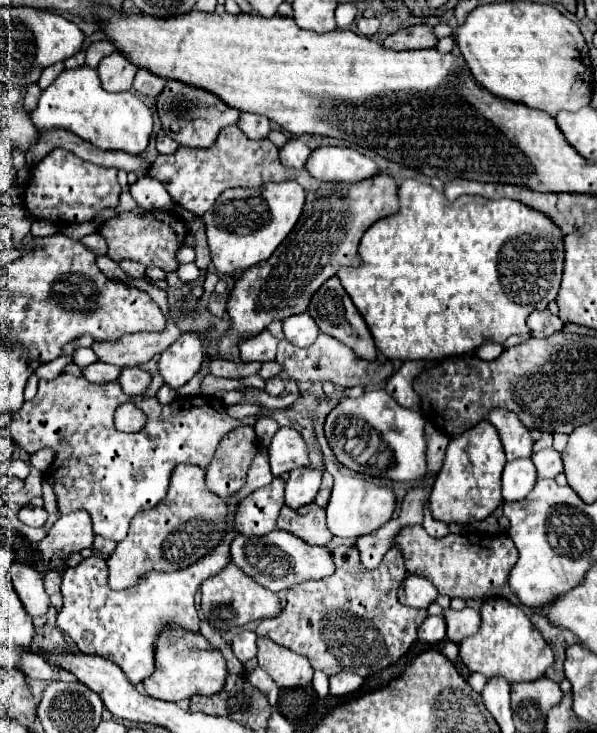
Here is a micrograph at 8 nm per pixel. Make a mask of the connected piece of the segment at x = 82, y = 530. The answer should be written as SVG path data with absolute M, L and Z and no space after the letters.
M74 511L62 515L52 525L48 537L38 543L38 551L48 569L64 569L64 559L76 551L92 547L92 539L90 515L86 515L86 511Z

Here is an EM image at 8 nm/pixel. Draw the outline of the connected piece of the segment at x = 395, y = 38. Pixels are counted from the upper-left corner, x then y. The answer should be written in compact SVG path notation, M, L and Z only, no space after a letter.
M412 25L406 29L400 29L386 37L384 47L386 49L432 49L436 47L438 37L434 35L434 29L430 25Z

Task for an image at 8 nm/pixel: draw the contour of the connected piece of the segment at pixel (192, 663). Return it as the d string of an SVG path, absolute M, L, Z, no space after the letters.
M164 627L164 631L160 631L160 639L156 641L156 669L142 681L142 685L150 697L176 703L190 699L192 695L214 695L222 691L226 675L228 671L222 653L214 649L206 637L184 631L182 627Z

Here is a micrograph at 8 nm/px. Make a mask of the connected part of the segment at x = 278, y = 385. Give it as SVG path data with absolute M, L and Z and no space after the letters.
M272 377L272 379L266 381L266 393L268 393L268 395L278 397L278 395L284 393L284 389L286 389L286 383L284 383L282 377Z

